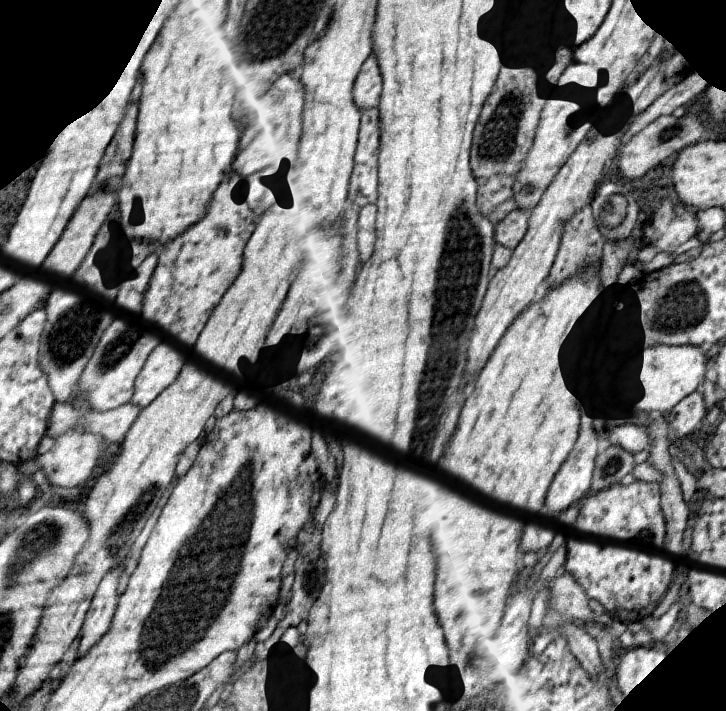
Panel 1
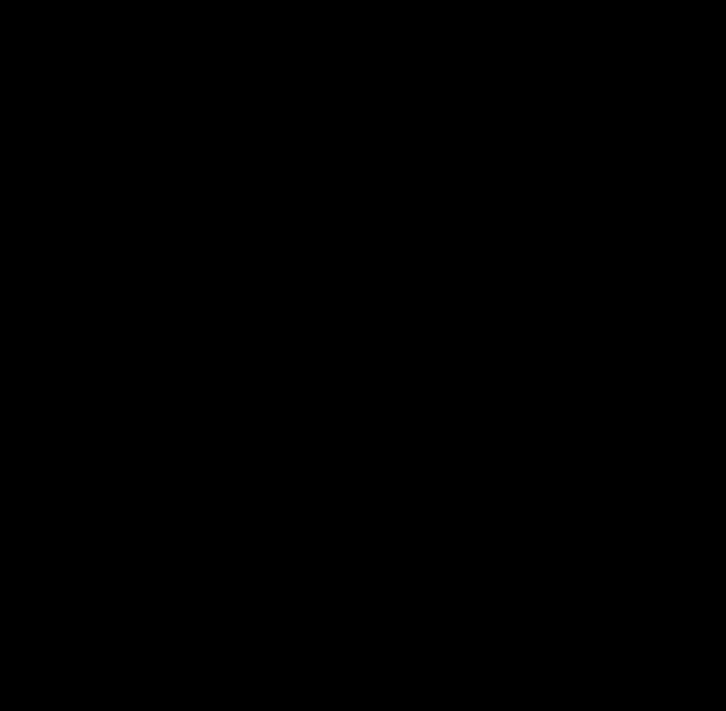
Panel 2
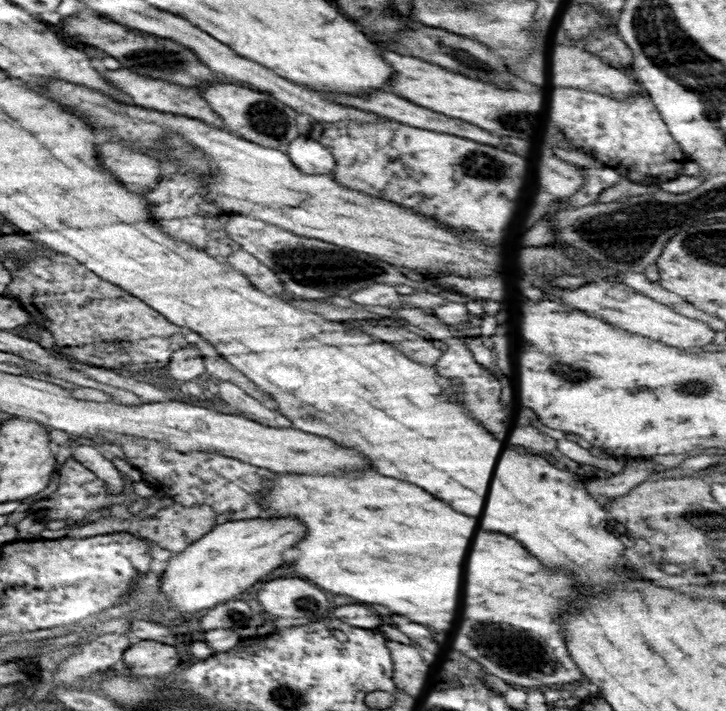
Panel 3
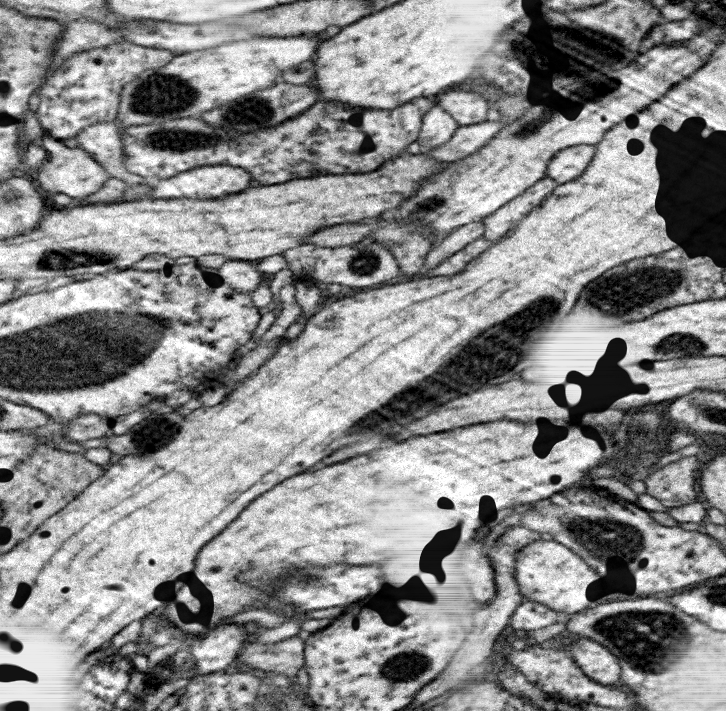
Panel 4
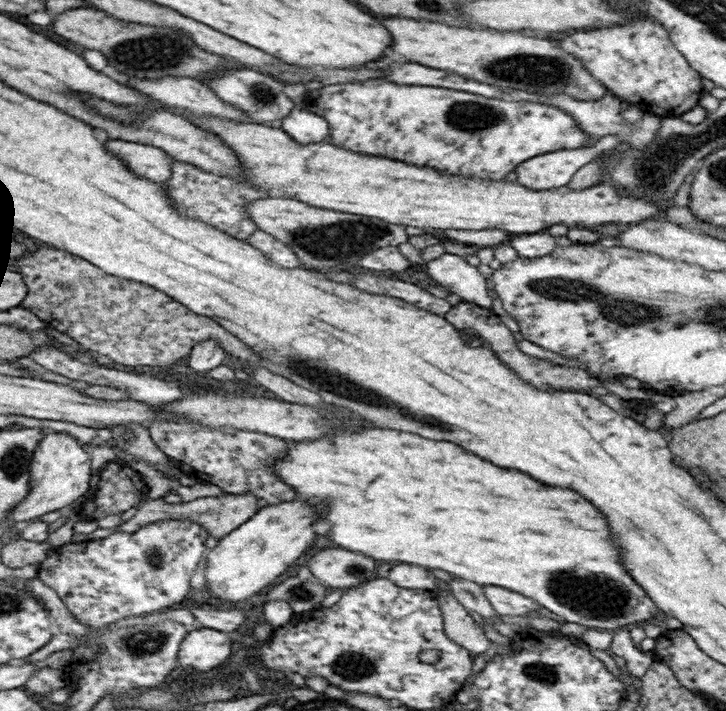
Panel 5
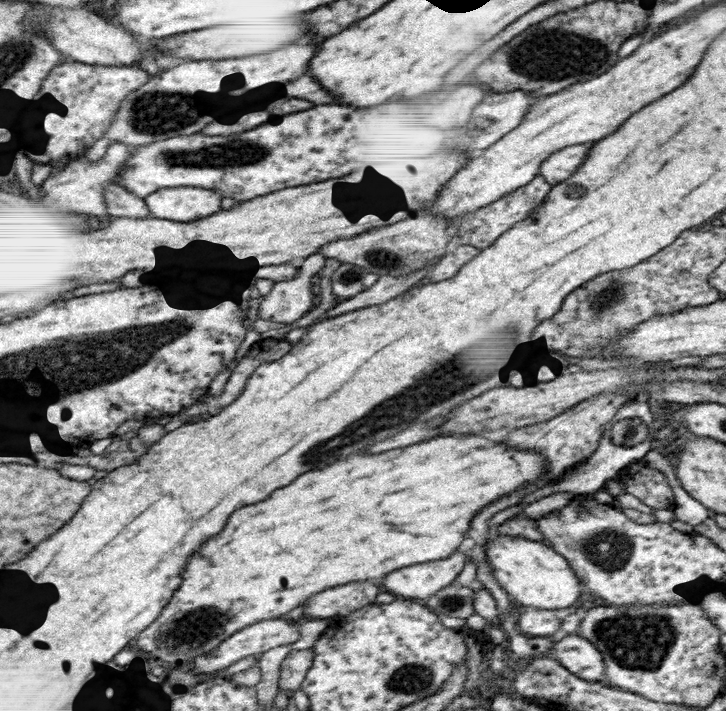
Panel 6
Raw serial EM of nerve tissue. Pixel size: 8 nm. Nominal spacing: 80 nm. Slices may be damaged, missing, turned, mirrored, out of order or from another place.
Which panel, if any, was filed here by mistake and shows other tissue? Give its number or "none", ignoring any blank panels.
none

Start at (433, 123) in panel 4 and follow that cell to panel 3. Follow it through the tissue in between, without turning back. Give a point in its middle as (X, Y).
(311, 158)

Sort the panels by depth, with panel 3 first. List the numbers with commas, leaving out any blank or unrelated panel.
3, 5, 6, 1, 4

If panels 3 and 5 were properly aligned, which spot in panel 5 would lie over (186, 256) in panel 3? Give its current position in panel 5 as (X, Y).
(195, 242)

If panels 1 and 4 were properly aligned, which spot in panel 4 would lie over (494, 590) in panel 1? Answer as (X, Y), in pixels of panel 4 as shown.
(251, 597)

